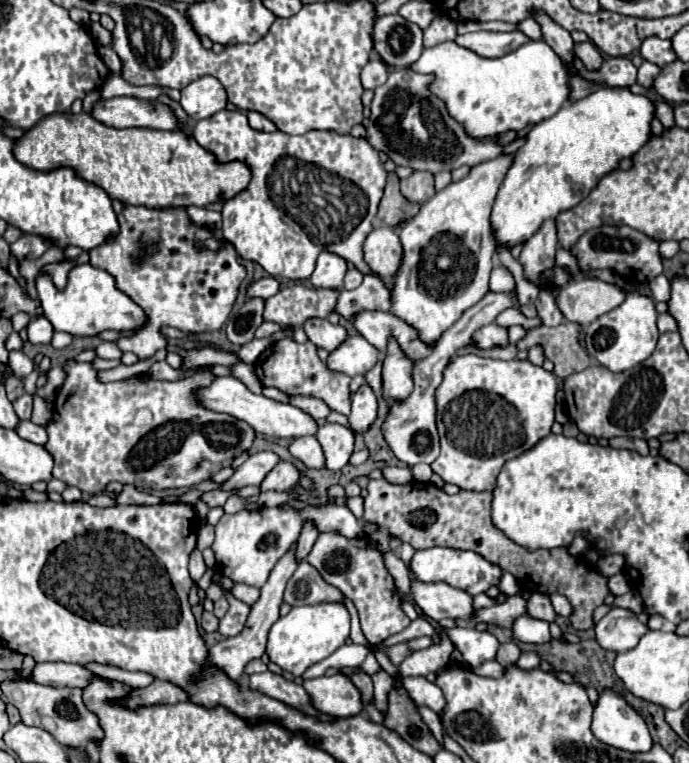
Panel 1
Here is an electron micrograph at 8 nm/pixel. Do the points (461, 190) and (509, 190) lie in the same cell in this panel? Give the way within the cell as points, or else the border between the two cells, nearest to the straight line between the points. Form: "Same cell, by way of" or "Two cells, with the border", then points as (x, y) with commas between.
Two cells, with the border (493, 230), (490, 223), (493, 202), (496, 200), (501, 182), (504, 182), (509, 166), (512, 166), (513, 154)

